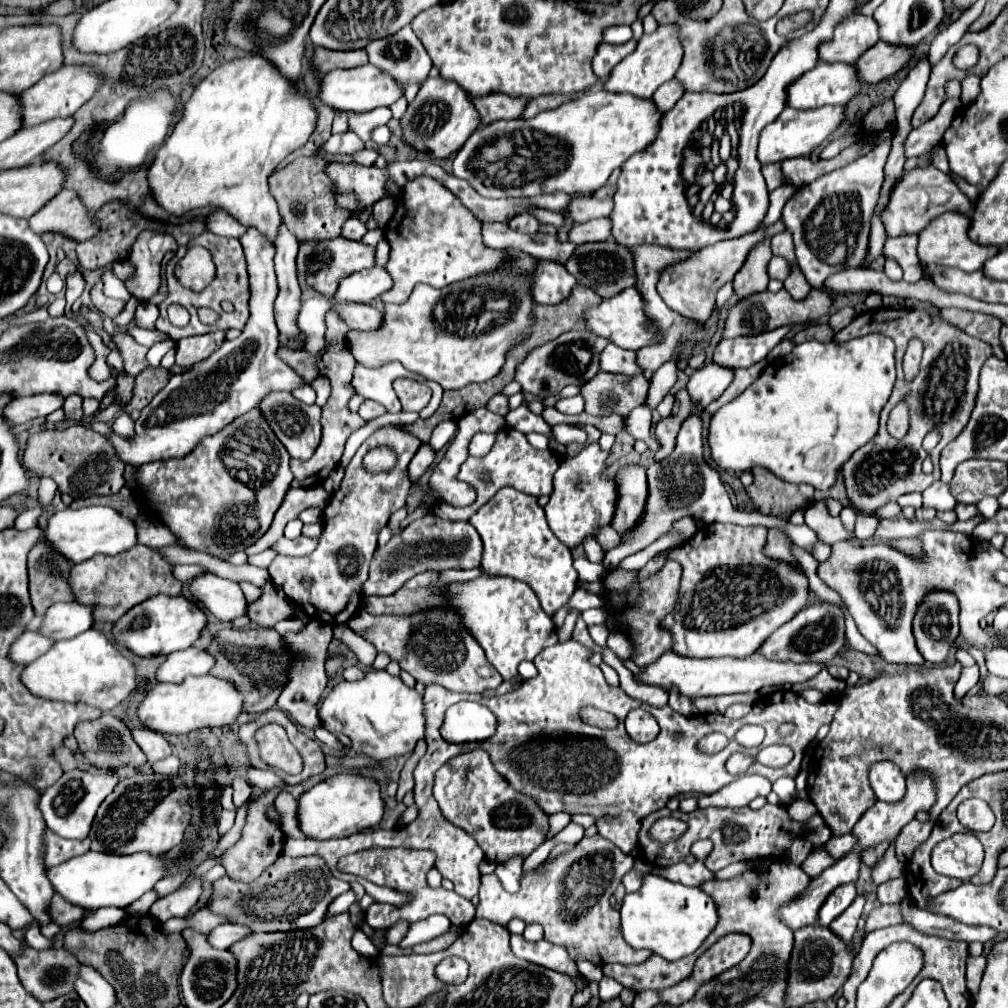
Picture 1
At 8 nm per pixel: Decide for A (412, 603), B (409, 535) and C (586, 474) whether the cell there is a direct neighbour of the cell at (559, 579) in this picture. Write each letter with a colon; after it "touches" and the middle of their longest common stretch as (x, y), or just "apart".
A: touches (528, 584)
B: touches (480, 538)
C: touches (552, 530)

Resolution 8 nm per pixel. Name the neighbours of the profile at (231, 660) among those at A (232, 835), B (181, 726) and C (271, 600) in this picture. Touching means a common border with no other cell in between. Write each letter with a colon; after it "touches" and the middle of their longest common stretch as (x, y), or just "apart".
A: apart
B: touches (233, 685)
C: touches (261, 626)

